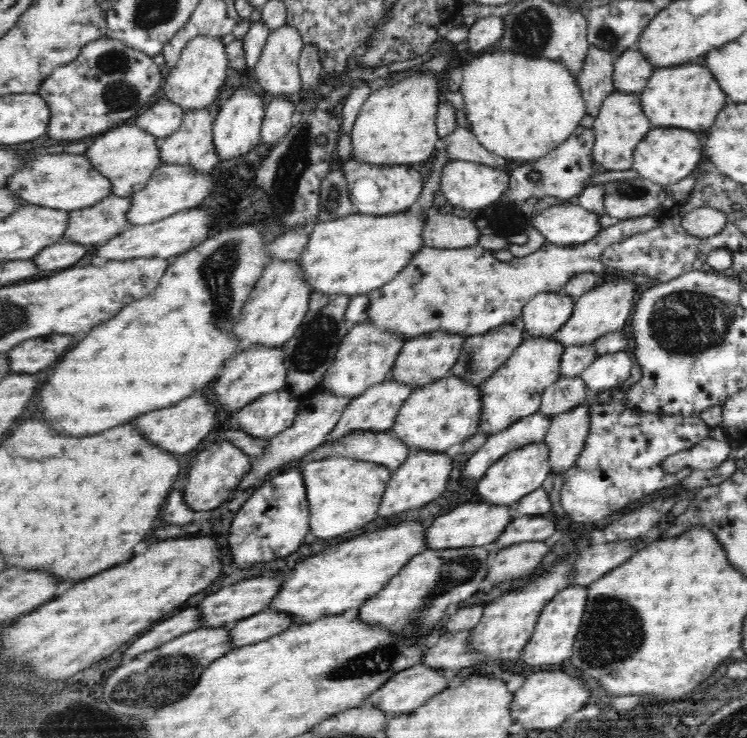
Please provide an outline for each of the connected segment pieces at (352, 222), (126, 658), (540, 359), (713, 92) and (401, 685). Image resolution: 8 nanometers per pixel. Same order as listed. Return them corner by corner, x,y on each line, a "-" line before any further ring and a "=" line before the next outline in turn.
409,210
388,216
356,213
330,222
319,221
299,258
303,278
312,290
330,296
369,294
388,284
418,254
424,246
421,234
425,222
426,218
=
188,608
156,626
152,626
142,638
138,638
124,654
122,654
122,662
130,662
136,656
140,656
142,652
150,652
194,628
200,626
200,612
198,608
=
529,336
512,352
510,358
480,386
481,419
478,432
492,435
506,430
525,416
538,412
545,388
558,380
565,347
550,336
=
694,62
656,68
640,96
644,114
652,126
676,126
692,132
708,130
714,124
718,112
724,108
724,100
726,94
720,90
712,72
706,66
=
421,663
416,664
412,668
394,673
386,684
370,694
362,704
379,708
394,716
412,712
448,687
444,672

